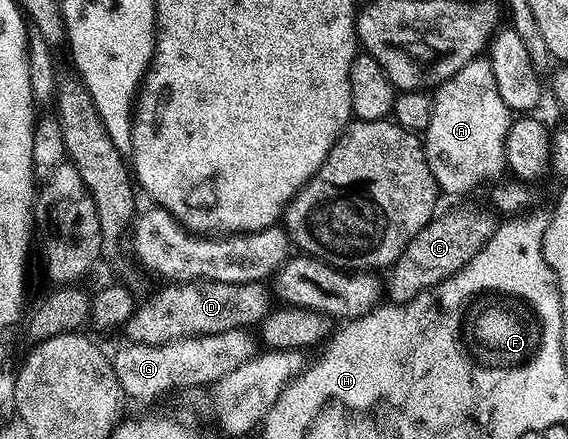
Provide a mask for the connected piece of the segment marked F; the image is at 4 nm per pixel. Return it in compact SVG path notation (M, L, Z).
M476 289L467 297L467 337L469 337L469 351L477 359L469 359L471 367L483 371L515 371L532 364L540 354L541 344L545 336L545 325L541 320L541 313L529 297L521 293L509 292L508 289Z

